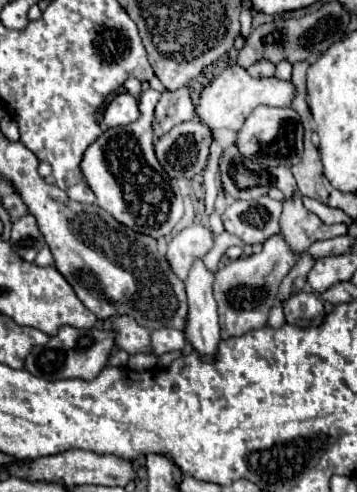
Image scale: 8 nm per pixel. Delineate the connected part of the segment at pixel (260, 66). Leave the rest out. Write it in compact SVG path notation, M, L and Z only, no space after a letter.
M261 59L261 61L253 63L253 65L247 69L247 73L249 73L251 77L271 77L271 75L275 73L275 63L271 63L271 61L267 61L267 59Z

